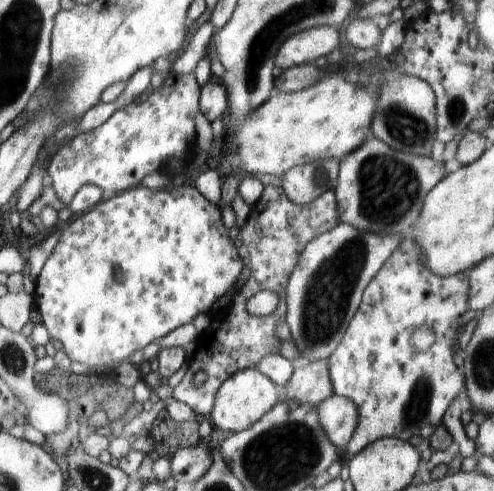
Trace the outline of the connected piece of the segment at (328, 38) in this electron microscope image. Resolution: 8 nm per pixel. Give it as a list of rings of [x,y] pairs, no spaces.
[[[326,25],[311,28],[290,35],[278,49],[275,63],[283,70],[306,65],[320,56],[326,56],[334,48],[338,49],[340,38],[336,27]]]

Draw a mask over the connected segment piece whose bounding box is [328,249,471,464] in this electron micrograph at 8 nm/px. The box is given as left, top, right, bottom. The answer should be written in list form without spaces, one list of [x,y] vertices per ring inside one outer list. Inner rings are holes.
[[[398,249],[383,264],[376,280],[371,281],[372,284],[367,284],[368,292],[363,292],[364,308],[360,308],[356,324],[347,328],[348,340],[339,344],[340,352],[328,360],[333,394],[349,398],[359,409],[359,424],[351,442],[343,450],[346,464],[378,439],[394,437],[410,442],[412,436],[420,436],[428,440],[448,407],[466,389],[465,376],[458,372],[452,358],[460,316],[468,310],[468,288],[471,288],[469,275],[458,273],[456,276],[441,277],[420,264],[411,252]],[[418,327],[430,327],[435,332],[434,344],[426,352],[417,351],[411,343],[412,333]]]

